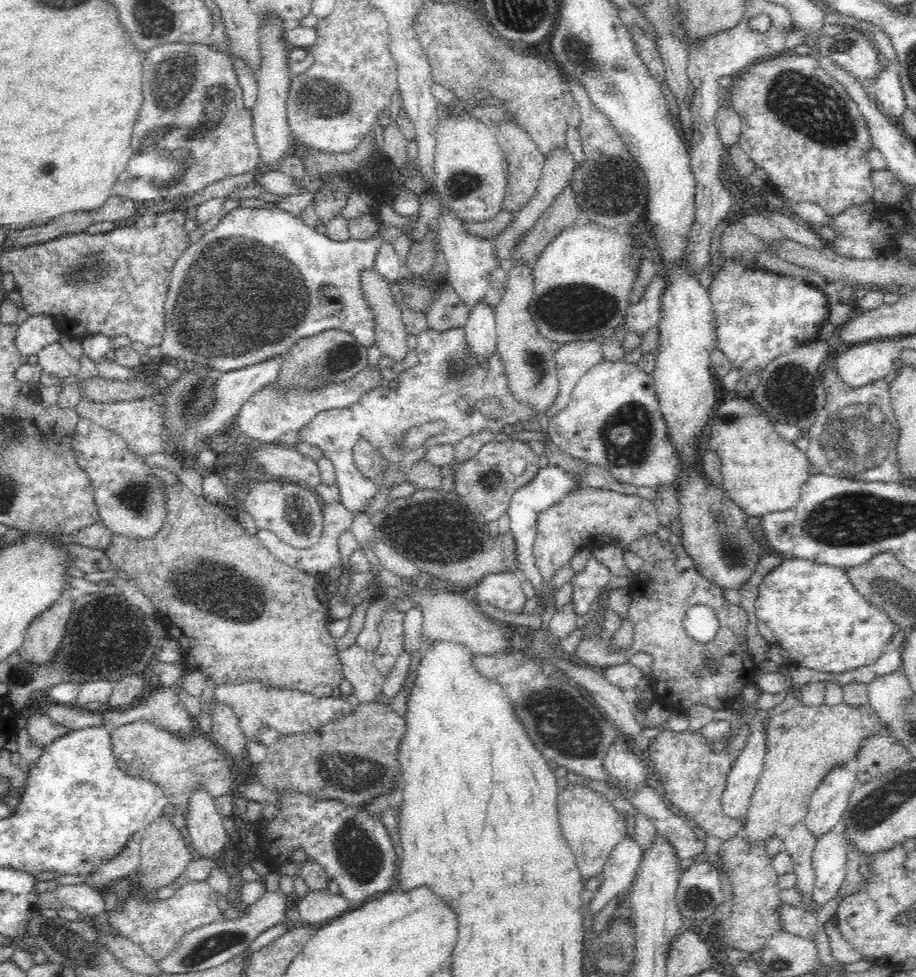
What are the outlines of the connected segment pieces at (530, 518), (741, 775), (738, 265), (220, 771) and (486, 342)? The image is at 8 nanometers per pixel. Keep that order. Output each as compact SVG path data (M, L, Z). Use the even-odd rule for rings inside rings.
M543 463L538 474L534 476L534 479L530 480L528 484L520 486L518 490L512 492L512 498L510 498L510 508L508 508L508 514L510 517L509 530L512 531L515 538L516 556L515 561L518 568L518 573L531 582L536 590L537 596L540 598L541 605L544 606L546 600L544 600L545 590L542 585L543 576L540 574L538 567L536 566L536 559L534 559L534 540L536 540L536 520L540 512L548 510L552 504L560 502L570 490L576 490L580 484L580 481L576 477L572 477L566 473L566 471L558 468L557 466Z
M769 710L764 712L756 712L751 718L742 717L738 726L748 724L750 728L750 736L746 740L746 746L742 748L740 756L734 760L727 776L727 784L720 796L722 803L722 810L728 818L745 818L748 809L750 808L751 796L753 795L758 778L764 766L764 759L767 754L767 733L766 733L766 720L769 718Z
M729 256L712 279L709 297L713 302L713 315L716 317L716 349L728 358L731 368L741 370L742 383L758 370L768 366L770 360L784 352L790 352L802 344L817 340L818 332L828 319L828 297L816 285L804 281L800 276L776 273L756 266L756 257Z
M136 720L113 728L111 742L116 765L128 776L160 785L168 797L168 802L175 806L176 812L185 816L184 828L187 828L189 798L198 785L202 785L214 800L237 787L232 774L231 758L200 728L196 728L188 737L176 737L158 728L153 722Z
M486 301L471 308L468 320L463 326L468 347L474 353L480 367L487 363L496 351L496 311Z

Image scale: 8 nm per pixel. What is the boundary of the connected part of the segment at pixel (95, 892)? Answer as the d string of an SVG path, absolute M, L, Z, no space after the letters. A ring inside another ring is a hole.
M59 885L55 890L63 906L70 906L79 912L80 920L84 921L92 916L103 916L105 891L88 887L87 885Z

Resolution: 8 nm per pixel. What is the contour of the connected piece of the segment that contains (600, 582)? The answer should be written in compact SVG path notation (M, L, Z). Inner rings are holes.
M591 553L585 568L576 573L571 580L574 593L570 602L573 602L578 615L586 615L589 612L592 603L601 592L600 588L606 586L610 578L612 572Z

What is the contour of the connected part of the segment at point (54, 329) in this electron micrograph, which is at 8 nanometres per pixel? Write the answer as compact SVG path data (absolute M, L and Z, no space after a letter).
M30 315L18 326L14 343L20 354L29 357L52 342L59 341L63 335L51 316Z

